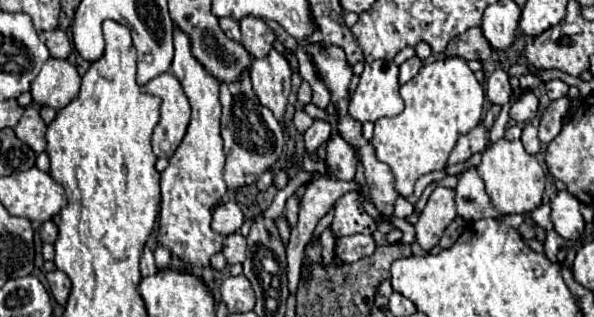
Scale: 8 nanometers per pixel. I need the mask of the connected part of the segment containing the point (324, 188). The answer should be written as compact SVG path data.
M321 176L321 178L317 178L317 180L311 180L311 184L307 186L305 196L301 198L301 204L299 204L299 222L297 222L297 226L291 230L291 238L289 238L289 244L287 244L287 262L289 262L287 276L289 276L289 292L291 292L291 294L297 292L299 274L301 274L301 264L303 264L303 248L305 248L305 244L311 240L317 222L327 214L327 210L335 204L335 200L337 200L339 196L343 196L345 192L359 192L359 188L361 188L361 186L359 186L357 180L341 182L341 180L331 180L331 178L327 178L327 176Z

